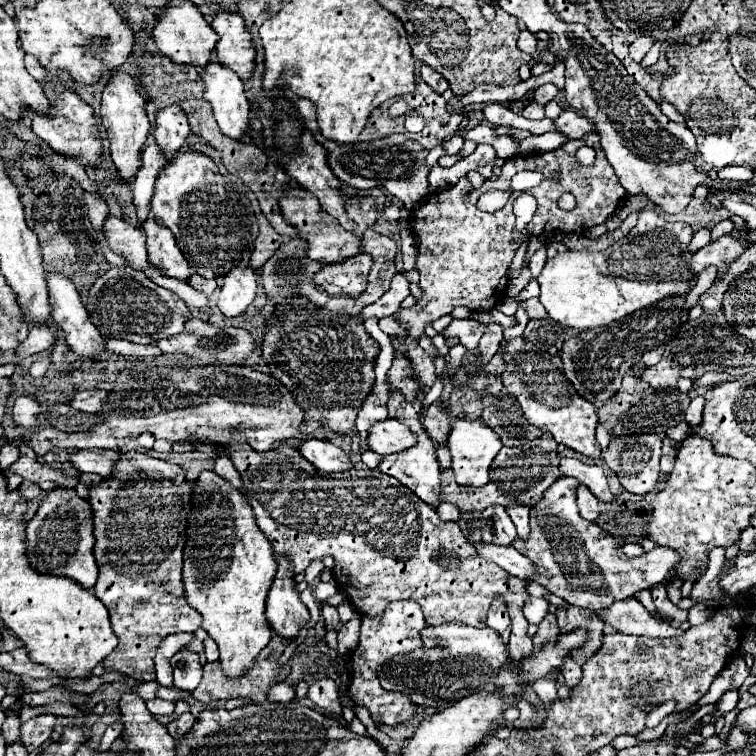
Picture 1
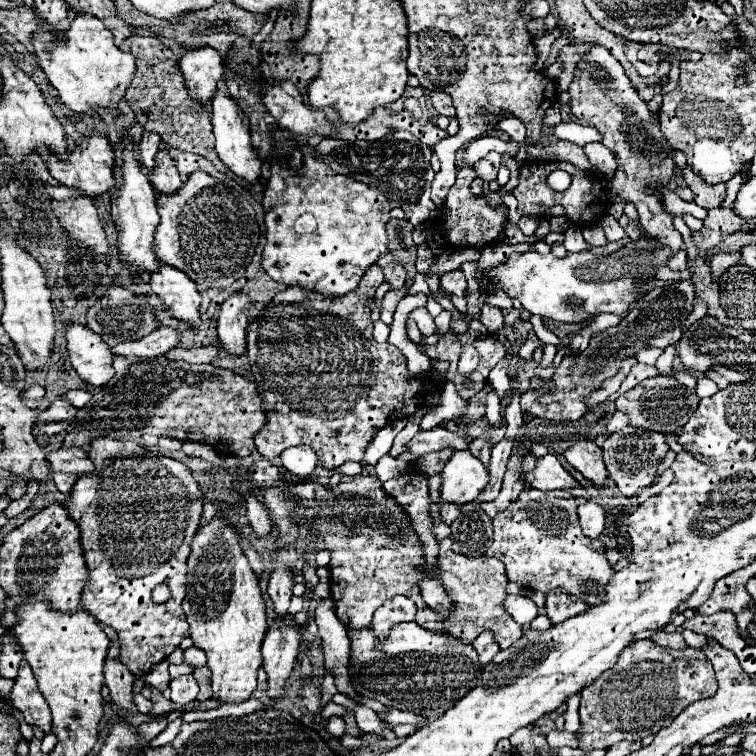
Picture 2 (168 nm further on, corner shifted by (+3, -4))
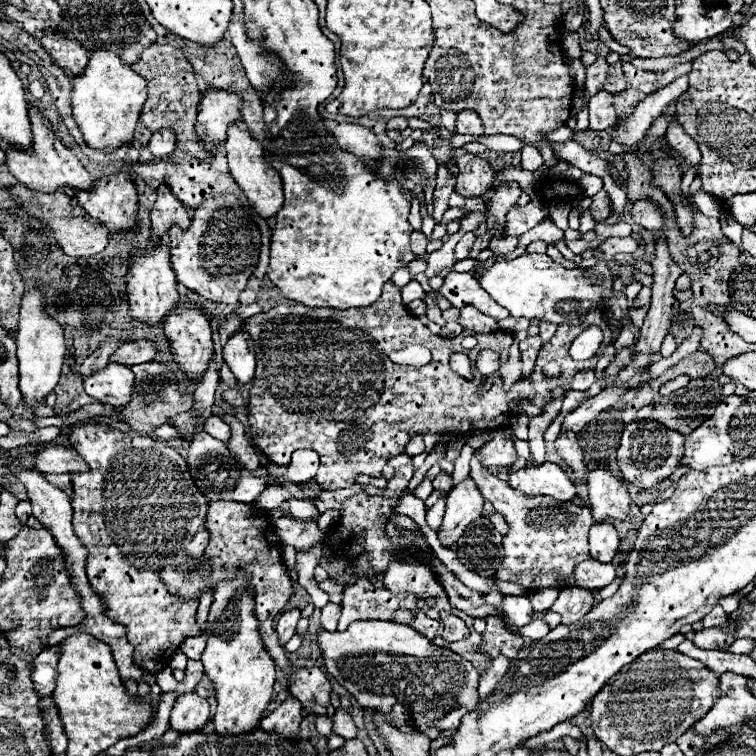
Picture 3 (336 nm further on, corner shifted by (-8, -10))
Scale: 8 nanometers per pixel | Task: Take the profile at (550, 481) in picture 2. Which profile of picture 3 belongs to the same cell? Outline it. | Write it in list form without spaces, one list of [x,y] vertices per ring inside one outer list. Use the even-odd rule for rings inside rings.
[[[544,463],[538,467],[526,465],[524,469],[510,473],[508,483],[526,495],[550,495],[558,501],[572,501],[578,497],[576,485],[570,481],[560,465]]]

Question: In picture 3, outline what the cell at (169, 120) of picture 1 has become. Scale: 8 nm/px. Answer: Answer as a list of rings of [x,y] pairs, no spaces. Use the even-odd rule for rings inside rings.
[[[162,183],[158,187],[158,199],[152,207],[150,213],[152,219],[152,237],[162,239],[164,233],[168,233],[168,229],[176,223],[182,229],[188,227],[190,217],[188,217],[188,209],[184,207],[184,203],[168,189],[166,183]]]

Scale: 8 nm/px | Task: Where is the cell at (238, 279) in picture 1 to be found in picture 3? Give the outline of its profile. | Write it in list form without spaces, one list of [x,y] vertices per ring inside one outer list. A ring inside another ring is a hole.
[[[240,329],[228,339],[228,343],[224,345],[224,361],[240,383],[248,383],[254,377],[256,353],[254,347],[250,347],[248,331]]]

